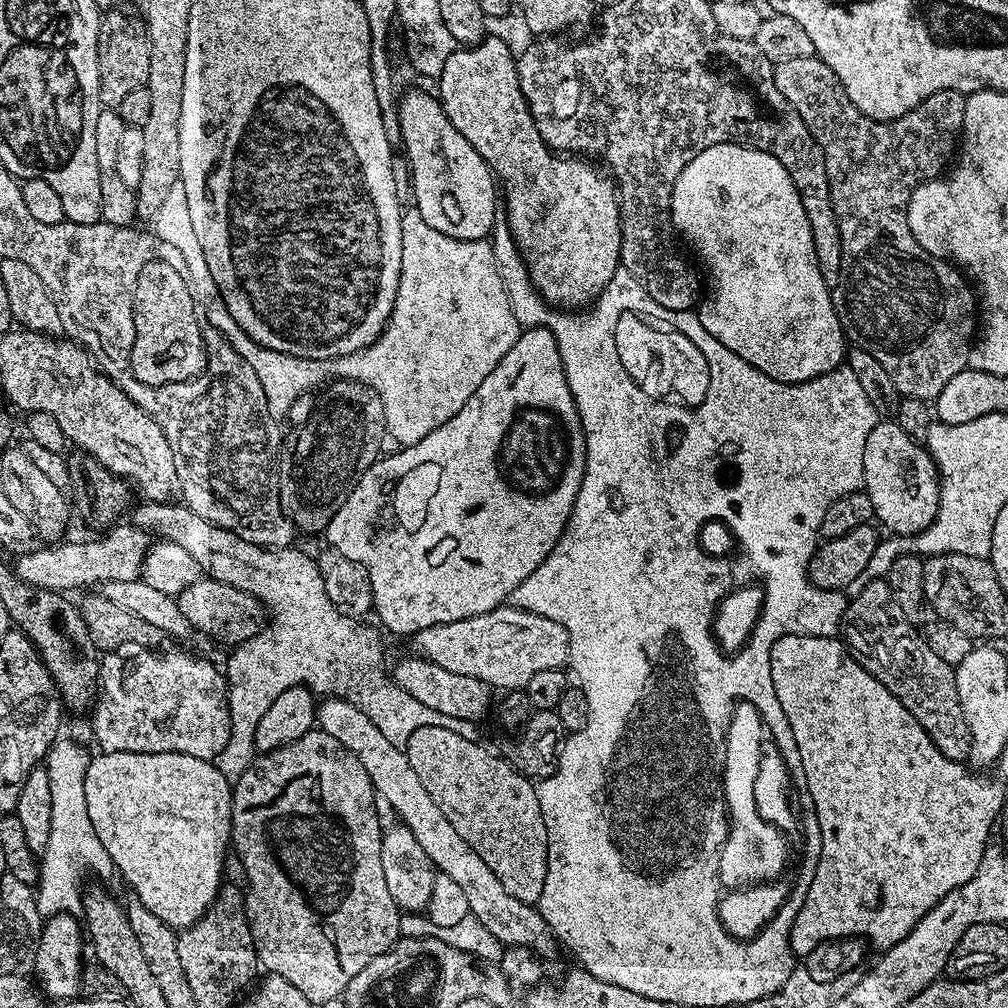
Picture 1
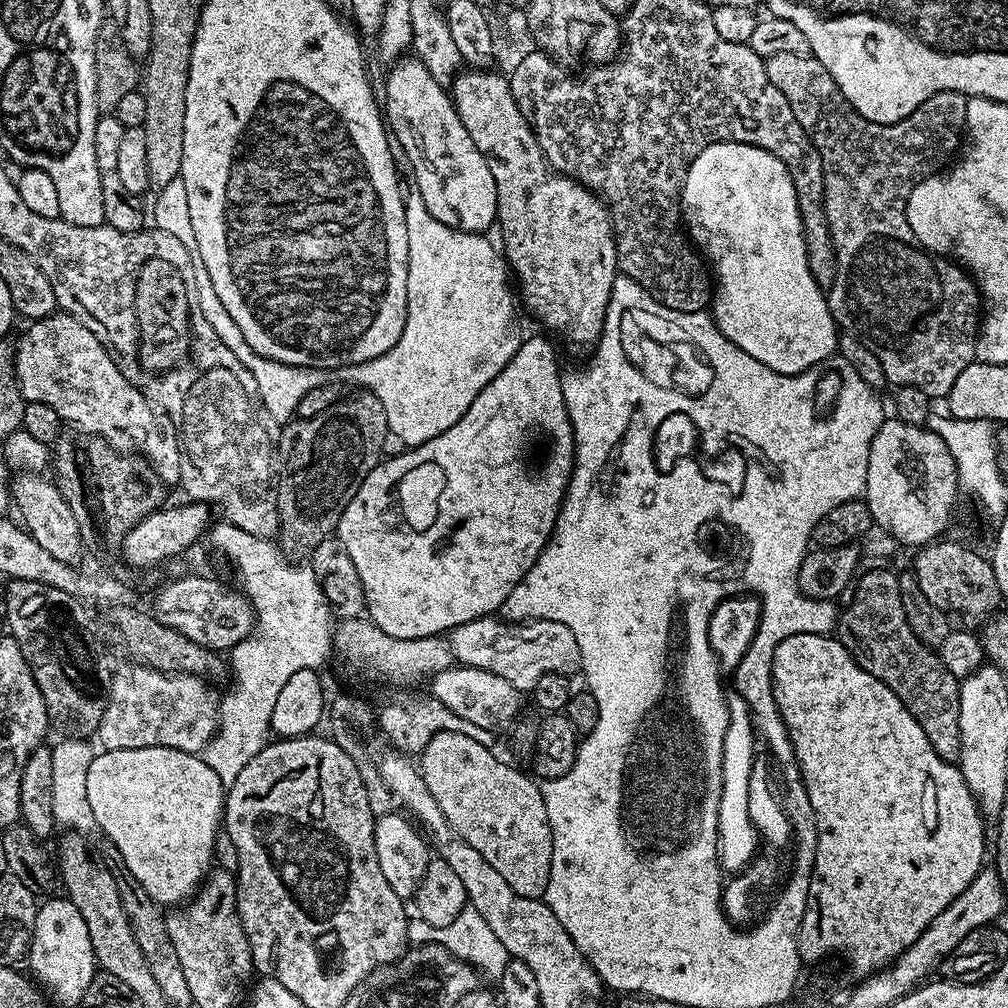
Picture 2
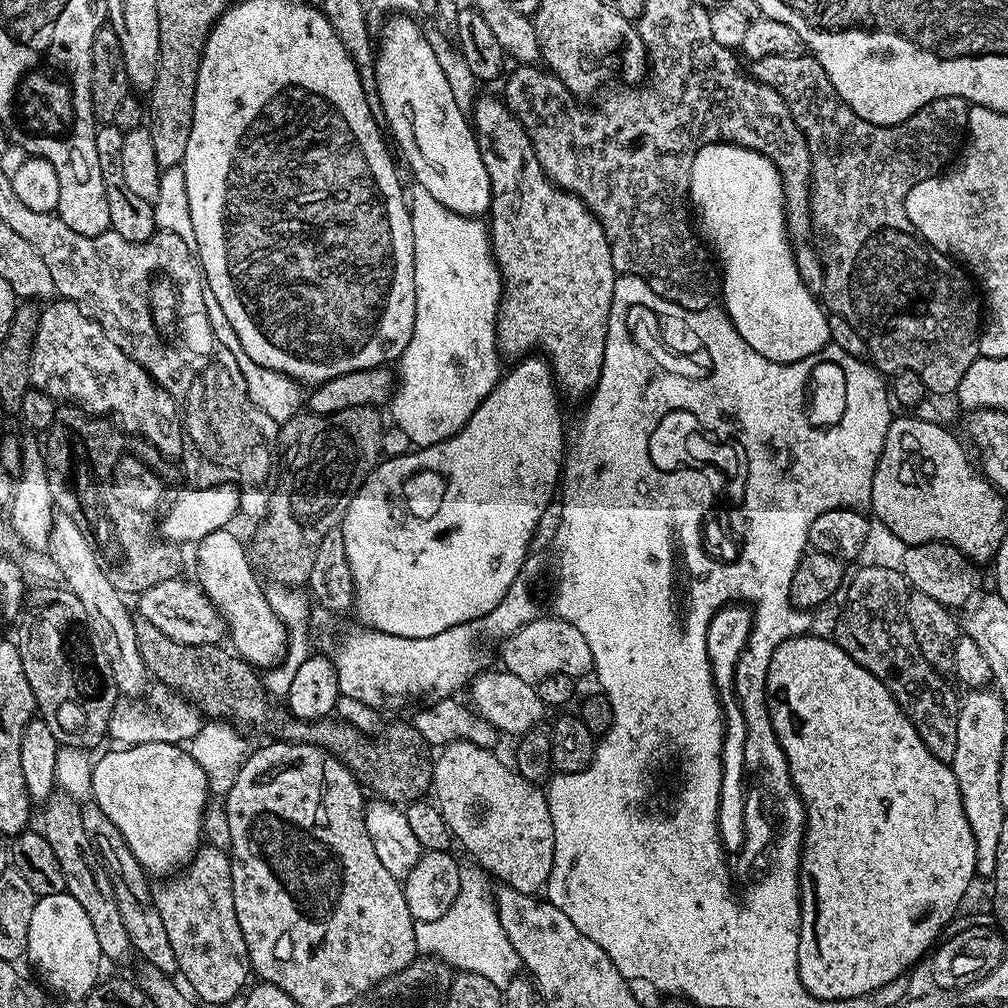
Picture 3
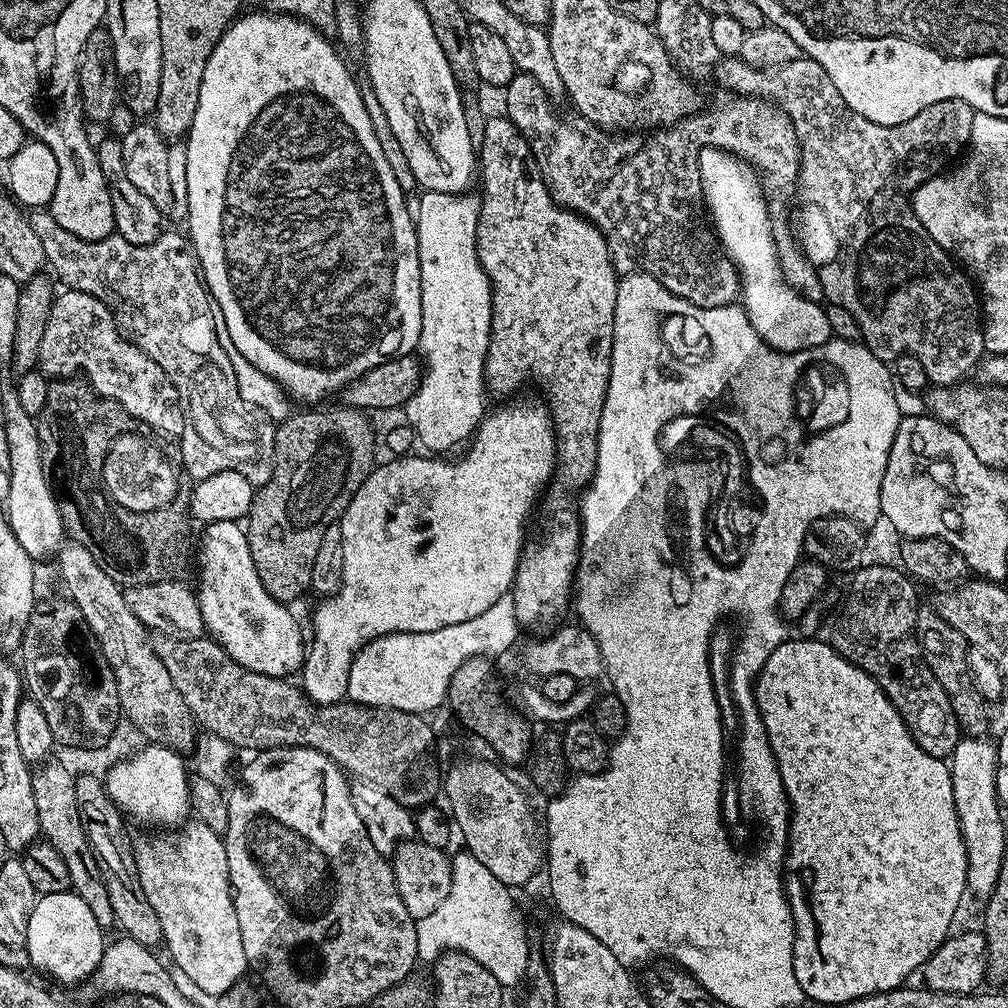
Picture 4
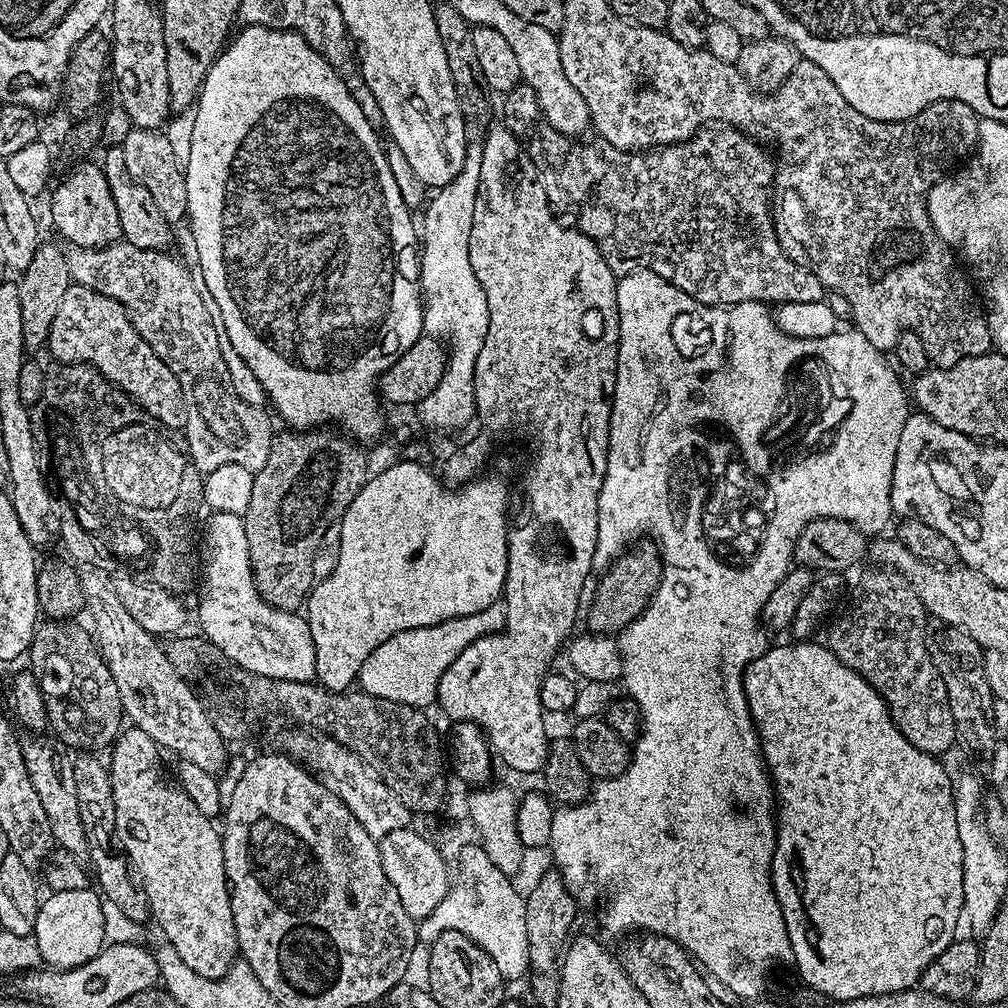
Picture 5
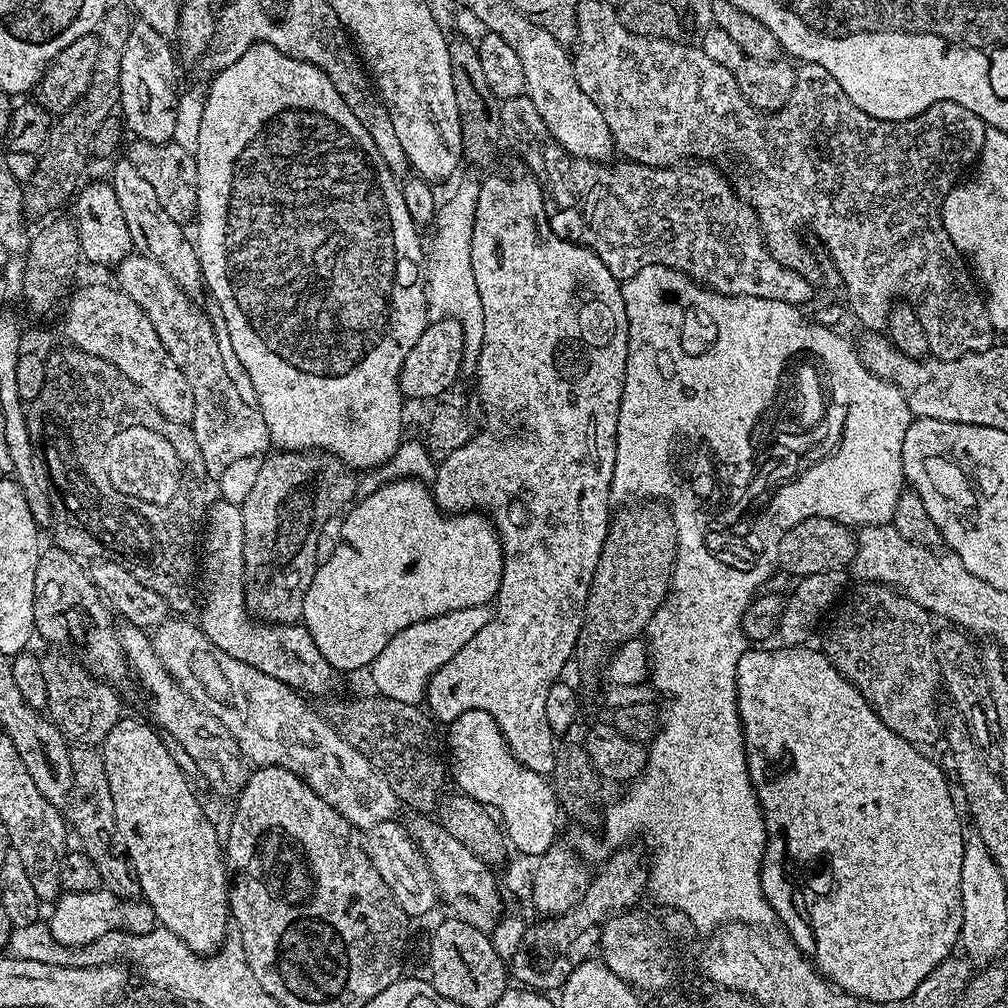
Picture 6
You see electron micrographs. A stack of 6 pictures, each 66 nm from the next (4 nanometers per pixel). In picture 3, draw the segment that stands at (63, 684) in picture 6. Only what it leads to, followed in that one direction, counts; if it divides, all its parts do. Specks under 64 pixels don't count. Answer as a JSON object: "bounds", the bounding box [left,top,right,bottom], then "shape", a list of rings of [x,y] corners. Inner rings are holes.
{"bounds":[14,586,118,750],"shape":[[[38,586],[27,593],[24,598],[23,611],[19,613],[20,625],[16,628],[14,643],[22,658],[22,670],[26,670],[26,678],[30,681],[30,690],[34,690],[36,710],[39,719],[50,726],[50,734],[61,746],[66,748],[82,748],[92,750],[108,736],[110,714],[114,714],[114,706],[118,699],[114,674],[110,670],[110,662],[98,647],[97,641],[88,632],[86,610],[82,610],[82,602],[64,586]]]}

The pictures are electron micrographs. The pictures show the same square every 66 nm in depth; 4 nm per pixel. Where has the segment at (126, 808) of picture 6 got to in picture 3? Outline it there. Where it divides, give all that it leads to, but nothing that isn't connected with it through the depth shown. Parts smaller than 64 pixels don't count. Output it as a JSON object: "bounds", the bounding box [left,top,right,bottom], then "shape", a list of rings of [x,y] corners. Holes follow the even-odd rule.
{"bounds":[154,847,250,1006],"shape":[[[201,847],[187,868],[165,879],[161,883],[164,885],[157,887],[154,892],[158,914],[166,926],[170,947],[174,949],[179,975],[182,974],[188,979],[187,987],[194,993],[197,1001],[205,1000],[206,1003],[216,1006],[223,1006],[226,1002],[237,999],[245,991],[244,983],[247,982],[248,976],[250,977],[246,938],[242,938],[242,926],[238,926],[238,914],[234,914],[232,865],[229,853],[217,848]]]}

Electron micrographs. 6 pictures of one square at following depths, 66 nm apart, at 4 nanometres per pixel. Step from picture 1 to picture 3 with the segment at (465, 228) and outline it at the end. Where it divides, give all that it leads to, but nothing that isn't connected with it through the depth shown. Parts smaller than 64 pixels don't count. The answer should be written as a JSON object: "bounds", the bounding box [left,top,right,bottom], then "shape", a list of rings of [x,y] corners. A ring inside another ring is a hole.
{"bounds":[375,16,492,217],"shape":[[[408,16],[397,20],[400,21],[385,30],[375,49],[378,108],[381,108],[379,111],[382,113],[383,123],[386,128],[388,123],[387,131],[390,136],[392,131],[401,154],[408,159],[408,164],[416,175],[415,183],[425,188],[430,198],[436,198],[438,202],[442,202],[442,206],[446,206],[446,210],[454,210],[454,214],[483,217],[492,207],[492,187],[490,174],[486,174],[486,162],[482,162],[473,125],[466,112],[454,102],[453,91],[450,90],[442,68],[438,66],[438,59],[434,56],[425,29],[420,29],[414,22],[416,20]]]}

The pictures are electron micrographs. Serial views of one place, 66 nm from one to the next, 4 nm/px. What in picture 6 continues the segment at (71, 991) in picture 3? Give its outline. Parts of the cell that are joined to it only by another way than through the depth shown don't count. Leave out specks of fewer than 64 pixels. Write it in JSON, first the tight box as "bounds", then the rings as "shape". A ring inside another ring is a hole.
{"bounds":[50,890,158,948],"shape":[[[107,890],[64,892],[55,901],[54,907],[56,909],[52,912],[52,920],[50,919],[52,937],[57,944],[63,944],[65,948],[80,948],[84,944],[102,938],[102,934],[117,930],[146,934],[158,924],[154,910],[143,899],[121,900],[120,897]]]}

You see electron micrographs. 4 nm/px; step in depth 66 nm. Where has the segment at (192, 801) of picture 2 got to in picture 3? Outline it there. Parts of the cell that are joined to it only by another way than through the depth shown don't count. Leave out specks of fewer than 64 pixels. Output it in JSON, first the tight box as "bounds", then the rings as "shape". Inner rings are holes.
{"bounds":[91,742,210,878],"shape":[[[146,742],[117,747],[117,752],[108,752],[92,766],[91,799],[118,826],[130,854],[134,854],[149,877],[171,878],[187,868],[202,847],[204,807],[210,793],[207,775],[191,756],[187,747],[166,742]]]}

